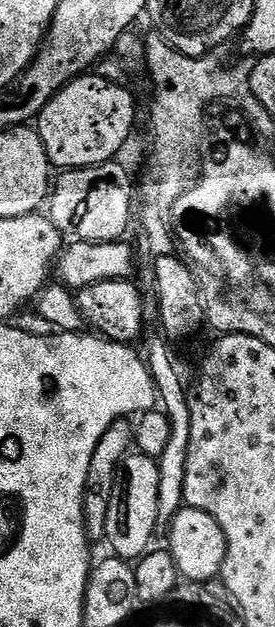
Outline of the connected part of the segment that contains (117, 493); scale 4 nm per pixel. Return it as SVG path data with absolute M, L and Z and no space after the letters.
M128 455L113 487L113 499L109 499L109 519L107 520L106 544L111 544L110 552L124 559L138 559L152 548L151 536L155 524L161 517L161 469L156 458L142 455Z

